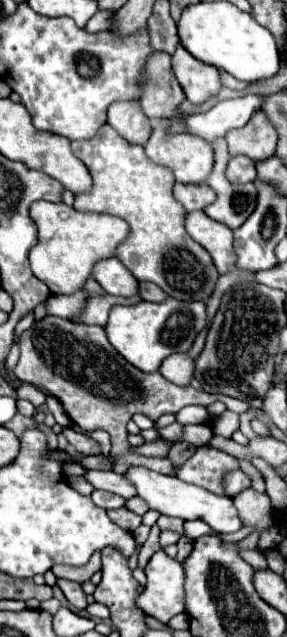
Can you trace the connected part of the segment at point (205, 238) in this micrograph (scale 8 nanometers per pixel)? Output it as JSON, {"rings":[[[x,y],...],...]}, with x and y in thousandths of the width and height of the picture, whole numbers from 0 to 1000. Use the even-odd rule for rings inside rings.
{"rings":[[[666,331],[645,338],[645,356],[652,366],[707,388],[728,394],[742,403],[742,413],[756,425],[777,432],[812,422],[819,416],[819,397],[812,397],[812,363],[721,341],[707,331]]]}

